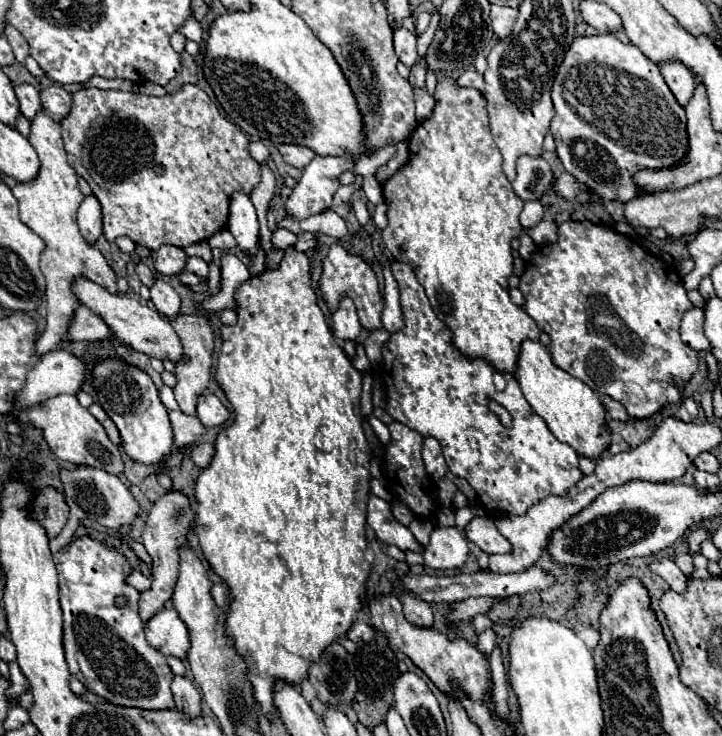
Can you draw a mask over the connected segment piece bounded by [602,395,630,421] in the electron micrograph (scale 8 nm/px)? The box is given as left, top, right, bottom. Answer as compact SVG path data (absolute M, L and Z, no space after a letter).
M606 395L602 397L602 403L604 403L604 407L606 407L606 411L608 411L608 415L612 419L616 419L616 421L630 421L630 415L626 413L622 403L618 403L618 401L614 401L614 399L606 397Z

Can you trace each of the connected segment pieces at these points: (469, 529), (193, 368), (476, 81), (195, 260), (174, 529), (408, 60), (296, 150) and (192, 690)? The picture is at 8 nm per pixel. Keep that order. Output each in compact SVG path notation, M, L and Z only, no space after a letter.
M474 517L464 527L464 535L486 553L508 553L508 551L512 551L508 539L500 535L500 531L496 529L496 525L490 517Z
M194 313L194 315L178 315L172 319L172 325L182 339L184 353L188 355L188 363L178 363L176 365L176 377L178 385L174 387L176 401L180 405L180 411L188 415L196 415L196 401L204 393L208 381L210 381L210 365L212 365L212 349L214 349L214 329L204 313Z
M468 69L466 73L458 75L456 83L458 83L460 87L474 87L474 89L478 89L478 91L484 89L484 77L478 75L474 69Z
M188 257L186 271L196 273L196 275L202 277L202 279L208 279L208 263L206 263L204 259L200 259L200 257Z
M170 489L164 497L154 501L148 519L146 519L146 531L142 533L142 543L146 545L148 553L152 555L152 587L150 591L140 595L140 617L144 621L150 621L170 599L174 591L174 583L178 579L178 567L180 567L180 547L186 543L186 537L194 523L194 509L190 497L180 489Z
M400 27L398 31L394 31L394 49L396 49L396 55L398 59L406 65L406 67L412 67L416 61L418 61L418 53L416 53L416 37Z
M280 145L278 151L288 165L298 167L298 169L304 169L314 157L314 151L308 147L302 147L302 145Z
M174 677L172 693L174 693L174 699L176 699L176 707L180 711L184 711L192 719L200 715L200 693L190 679Z

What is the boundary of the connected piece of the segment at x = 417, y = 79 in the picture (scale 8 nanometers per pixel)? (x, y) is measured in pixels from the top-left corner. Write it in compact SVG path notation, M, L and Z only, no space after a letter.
M420 59L420 61L412 67L410 81L412 81L414 87L424 87L424 79L426 79L426 61Z

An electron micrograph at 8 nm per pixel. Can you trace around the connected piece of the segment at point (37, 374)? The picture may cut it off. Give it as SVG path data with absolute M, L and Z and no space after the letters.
M50 351L40 357L34 369L26 377L24 389L16 395L16 407L32 407L60 393L78 393L82 383L86 381L86 359L76 357L70 351Z

